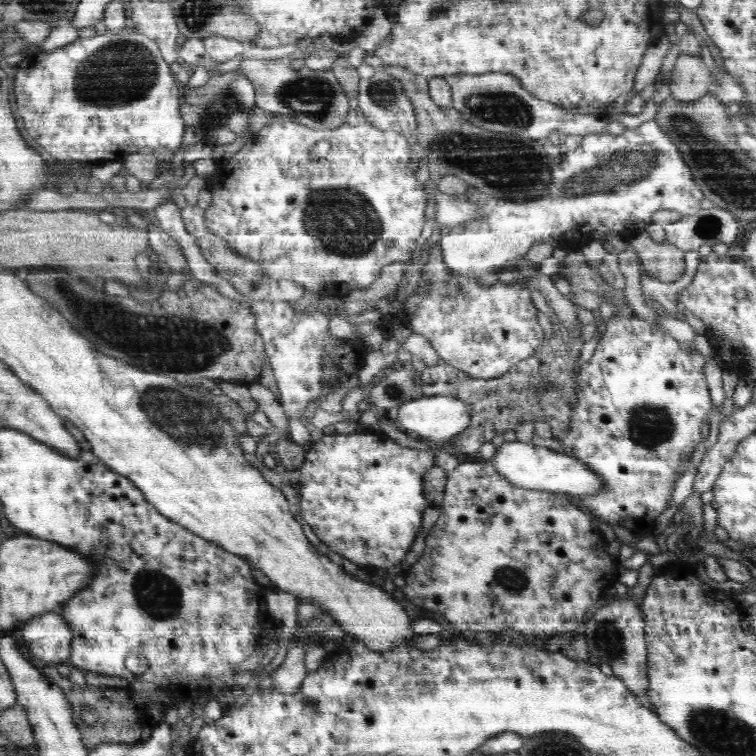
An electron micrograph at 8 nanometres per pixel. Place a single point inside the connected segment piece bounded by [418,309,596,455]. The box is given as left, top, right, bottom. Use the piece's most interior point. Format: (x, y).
(544, 384)

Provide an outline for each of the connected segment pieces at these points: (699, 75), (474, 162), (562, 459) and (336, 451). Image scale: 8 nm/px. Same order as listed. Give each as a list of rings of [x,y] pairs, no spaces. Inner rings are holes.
[[[680,53],[668,82],[671,96],[684,102],[698,100],[709,93],[710,71],[701,55]]]
[[[383,65],[390,76],[397,78],[403,86],[404,92],[416,111],[416,144],[422,146],[426,152],[429,180],[424,185],[426,192],[425,219],[435,215],[434,197],[439,190],[438,181],[445,176],[452,175],[468,183],[471,190],[487,194],[510,202],[534,200],[550,184],[550,157],[543,150],[545,139],[522,139],[515,133],[500,133],[476,128],[452,107],[448,109],[438,107],[429,93],[428,77],[416,74],[406,67]]]
[[[505,442],[496,450],[491,460],[496,472],[508,479],[514,486],[526,490],[546,490],[553,493],[567,493],[570,496],[593,495],[603,489],[603,480],[595,470],[590,470],[578,458],[564,455],[545,447],[536,447],[522,442]]]
[[[361,424],[358,430],[347,435],[320,435],[319,441],[308,450],[300,468],[300,516],[310,536],[316,543],[326,544],[330,552],[336,552],[346,560],[368,569],[391,570],[404,560],[414,544],[416,534],[422,529],[422,516],[427,507],[423,476],[435,465],[435,449],[432,446],[418,448],[398,442],[391,434],[382,434],[382,438],[378,431],[365,430]]]

